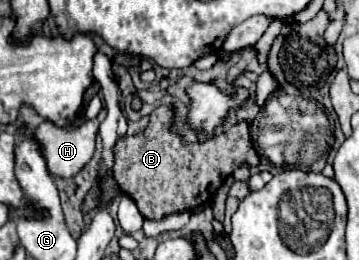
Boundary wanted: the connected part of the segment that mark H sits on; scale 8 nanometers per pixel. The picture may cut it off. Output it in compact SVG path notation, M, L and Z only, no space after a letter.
M94 118L68 130L56 128L52 122L42 122L34 130L34 138L38 138L46 166L54 178L72 178L88 164L94 154L100 122L100 118Z

